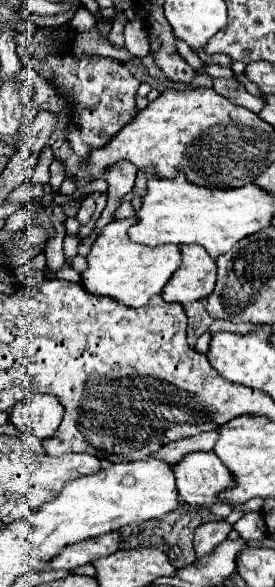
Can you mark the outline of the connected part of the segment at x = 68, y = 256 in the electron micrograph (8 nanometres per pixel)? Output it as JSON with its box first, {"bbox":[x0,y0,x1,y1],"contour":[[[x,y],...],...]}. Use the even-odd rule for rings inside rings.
{"bbox":[63,235,79,267],"contour":[[[65,235],[63,249],[65,249],[65,261],[67,261],[67,265],[69,265],[69,267],[71,267],[71,259],[77,255],[77,247],[79,247],[79,237]]]}

